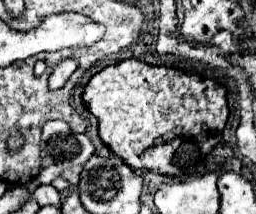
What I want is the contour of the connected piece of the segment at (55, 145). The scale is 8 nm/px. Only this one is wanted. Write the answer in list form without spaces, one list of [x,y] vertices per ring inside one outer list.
[[[48,121],[42,129],[42,169],[38,173],[40,185],[56,179],[66,167],[84,165],[94,153],[94,145],[86,135],[70,131],[64,121]]]

